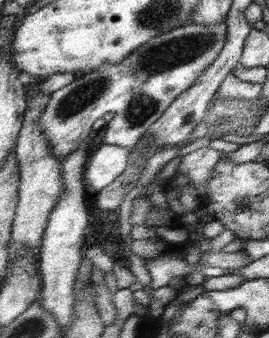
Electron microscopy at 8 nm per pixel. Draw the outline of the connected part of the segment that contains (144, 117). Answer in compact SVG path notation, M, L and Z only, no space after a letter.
M225 21L215 23L215 25L188 24L155 37L146 46L142 46L137 52L127 56L121 63L104 63L97 69L77 75L69 85L52 93L50 102L40 119L51 151L59 159L73 155L81 143L86 142L87 138L92 139L94 133L91 126L105 113L115 113L115 116L107 123L105 142L132 150L139 143L143 134L169 109L174 99L177 99L186 90L190 90L198 82L199 75L202 75L218 59L226 42L227 25L225 25Z

